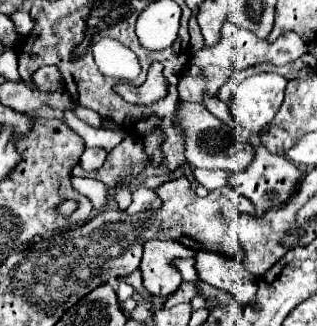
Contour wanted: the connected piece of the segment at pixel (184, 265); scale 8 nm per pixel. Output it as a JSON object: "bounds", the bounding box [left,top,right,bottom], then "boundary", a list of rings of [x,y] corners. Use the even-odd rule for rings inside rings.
{"bounds":[171,259,199,283],"boundary":[[[173,259],[171,265],[181,273],[185,281],[195,281],[199,283],[199,277],[195,275],[195,261],[193,259]]]}

